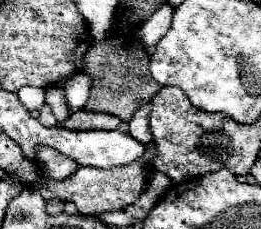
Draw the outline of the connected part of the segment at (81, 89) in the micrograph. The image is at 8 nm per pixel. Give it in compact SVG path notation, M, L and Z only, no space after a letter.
M75 75L69 81L65 81L67 101L71 111L79 111L85 107L87 97L91 93L91 77L89 75Z

